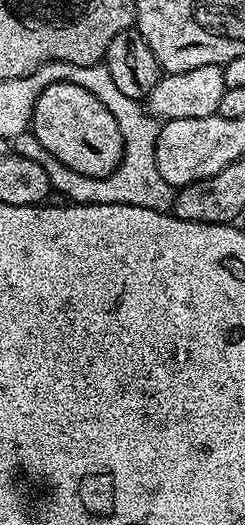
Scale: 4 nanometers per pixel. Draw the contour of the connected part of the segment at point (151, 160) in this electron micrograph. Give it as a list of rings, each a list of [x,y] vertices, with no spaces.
[[[126,93],[120,95],[120,103],[124,103],[124,156],[110,172],[112,183],[72,183],[72,191],[68,191],[63,198],[72,205],[134,205],[142,209],[171,212],[174,188],[162,177],[162,173],[158,173],[156,164],[161,120],[147,110],[141,100],[126,97]]]

